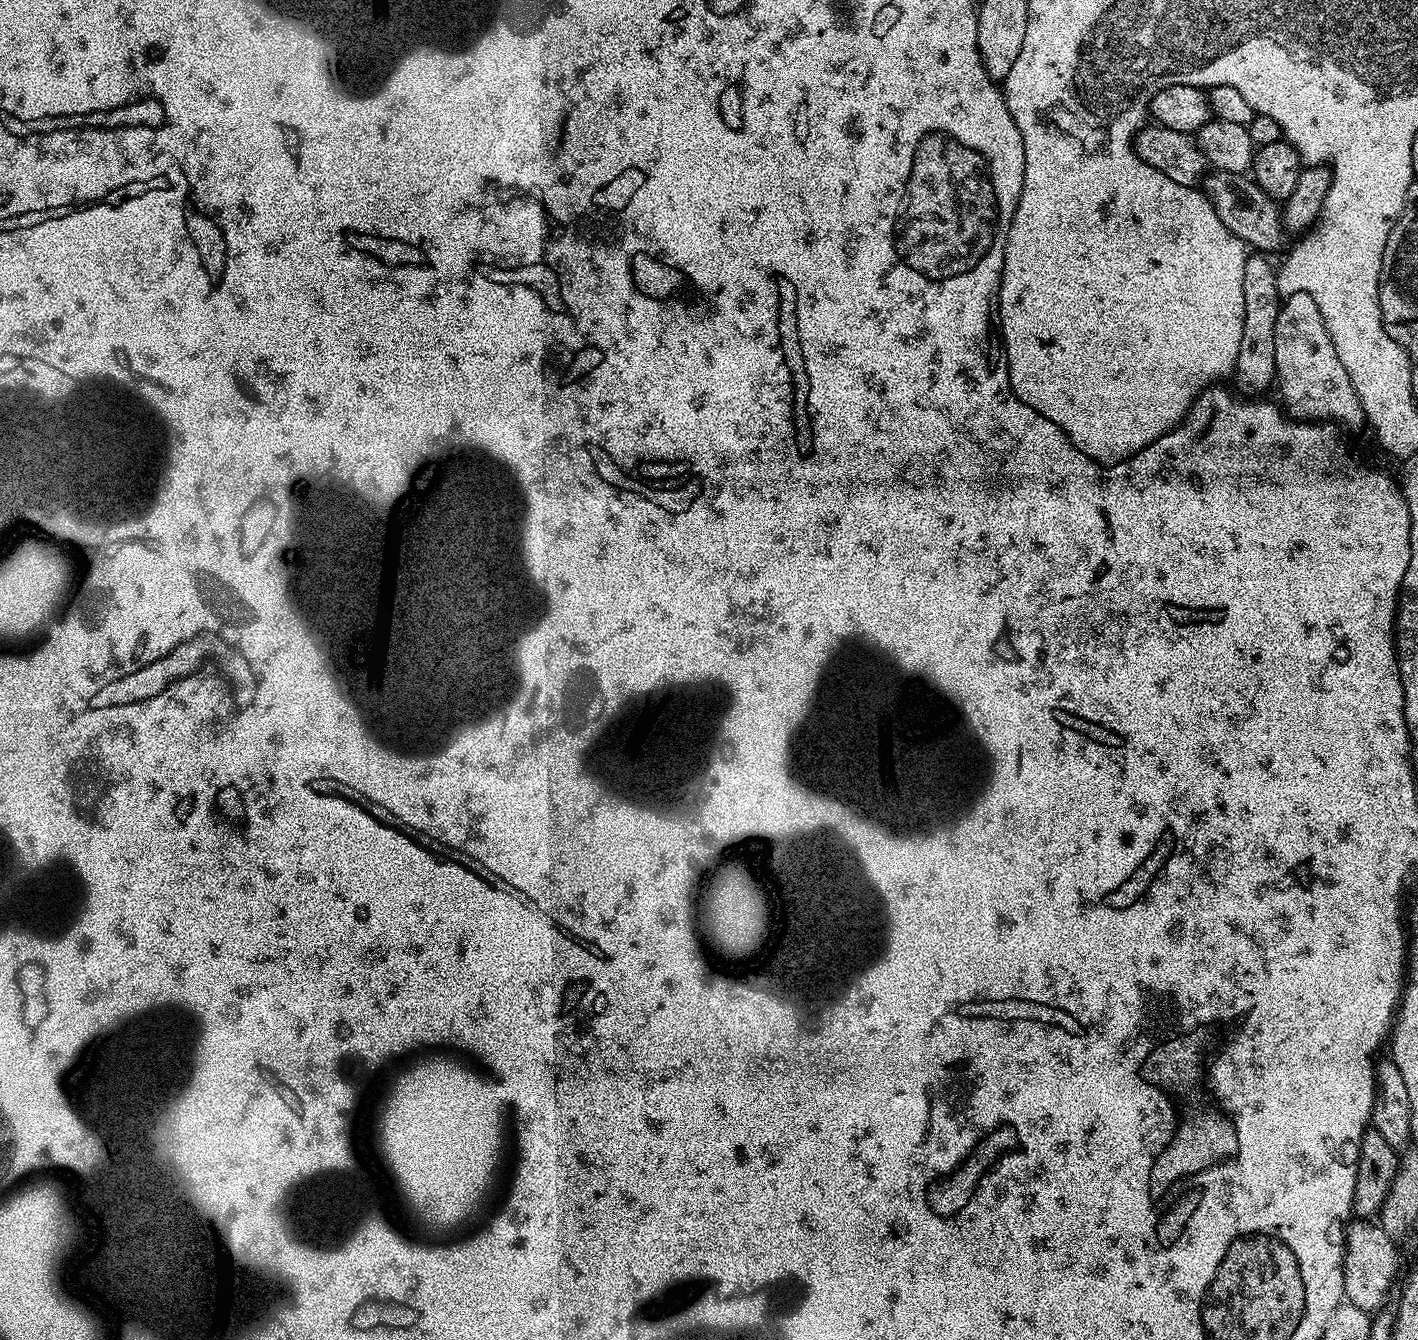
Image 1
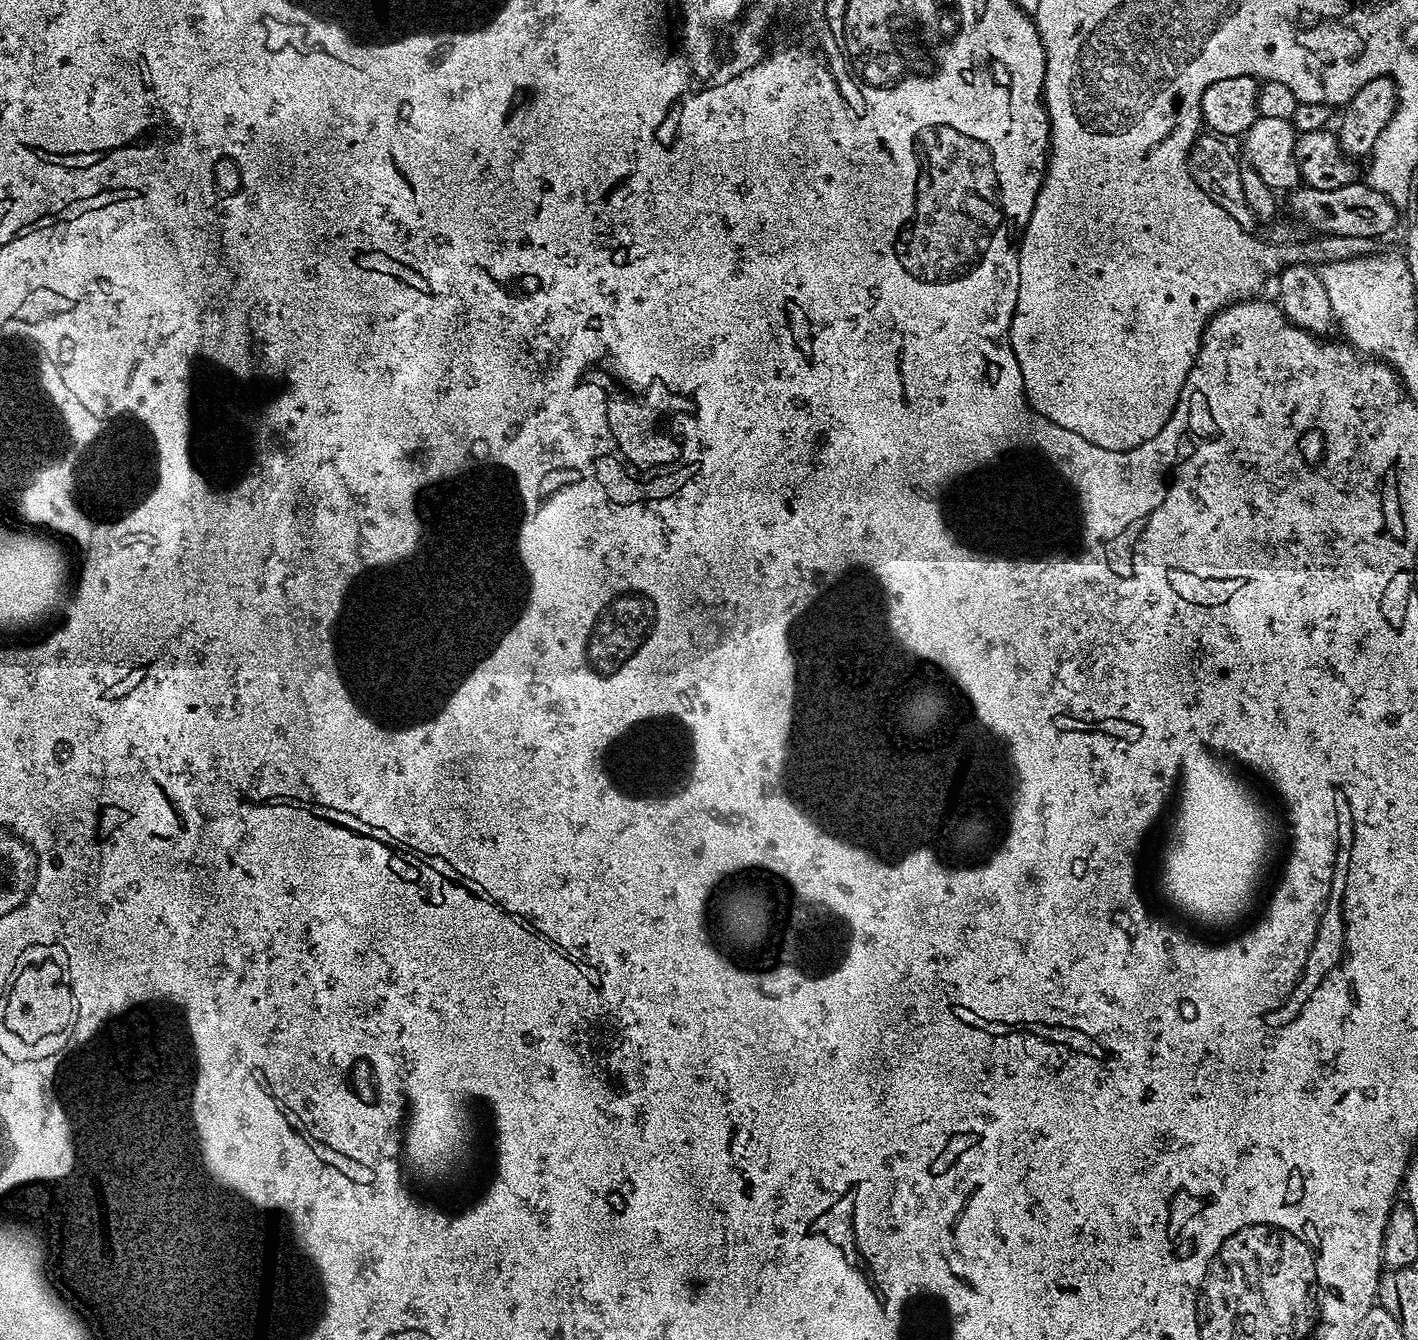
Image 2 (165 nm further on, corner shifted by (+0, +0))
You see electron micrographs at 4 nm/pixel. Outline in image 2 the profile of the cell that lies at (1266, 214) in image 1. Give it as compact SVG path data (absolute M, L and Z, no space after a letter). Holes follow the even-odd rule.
M1357 182L1338 186L1338 190L1314 190L1307 186L1297 186L1291 189L1288 200L1288 208L1305 224L1308 228L1313 228L1312 232L1320 236L1344 236L1353 238L1384 238L1384 235L1396 224L1397 205L1391 204L1378 190L1374 190L1367 182Z

